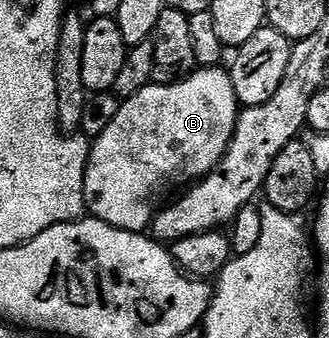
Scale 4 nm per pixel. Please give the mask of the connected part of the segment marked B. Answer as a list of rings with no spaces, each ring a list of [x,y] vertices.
[[[200,68],[180,82],[169,86],[153,84],[142,88],[133,98],[123,99],[110,128],[94,139],[88,151],[86,172],[82,176],[82,202],[87,213],[119,230],[147,231],[158,213],[160,197],[167,190],[199,182],[224,159],[241,109],[231,73],[224,68]]]

